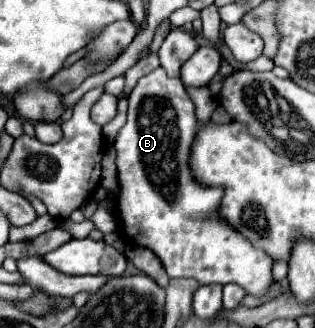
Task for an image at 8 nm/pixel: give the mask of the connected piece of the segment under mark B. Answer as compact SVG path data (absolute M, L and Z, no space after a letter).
M162 67L144 75L128 97L128 121L116 137L116 165L118 165L118 213L128 241L142 245L158 255L166 273L184 279L196 279L200 285L240 285L246 295L266 297L274 285L272 259L262 251L252 247L240 233L226 225L218 217L218 205L222 199L222 189L204 187L192 179L190 173L190 145L198 131L198 119L194 113L194 103L188 97L184 85L176 77L168 77Z

